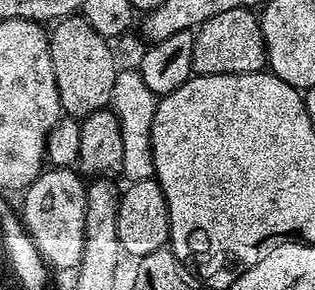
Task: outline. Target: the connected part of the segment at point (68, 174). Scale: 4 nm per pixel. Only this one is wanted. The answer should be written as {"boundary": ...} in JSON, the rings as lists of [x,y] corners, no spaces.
{"boundary":[[[54,166],[48,167],[46,170],[39,173],[39,177],[22,193],[23,196],[23,210],[21,208],[21,219],[25,231],[31,236],[32,241],[36,244],[37,250],[43,256],[44,260],[52,269],[67,268],[63,270],[75,270],[79,267],[79,259],[83,256],[83,247],[85,246],[85,206],[87,205],[87,184],[84,177],[80,175],[74,167],[57,168]]]}

